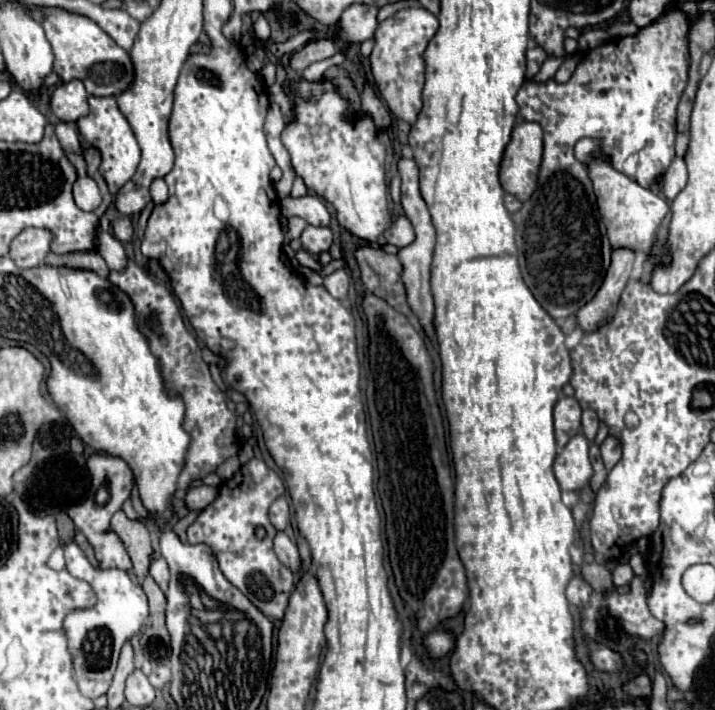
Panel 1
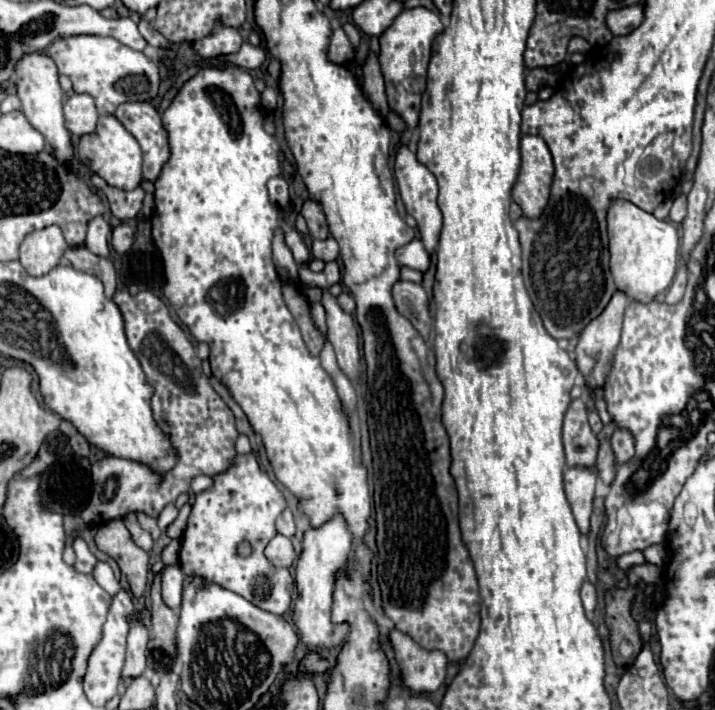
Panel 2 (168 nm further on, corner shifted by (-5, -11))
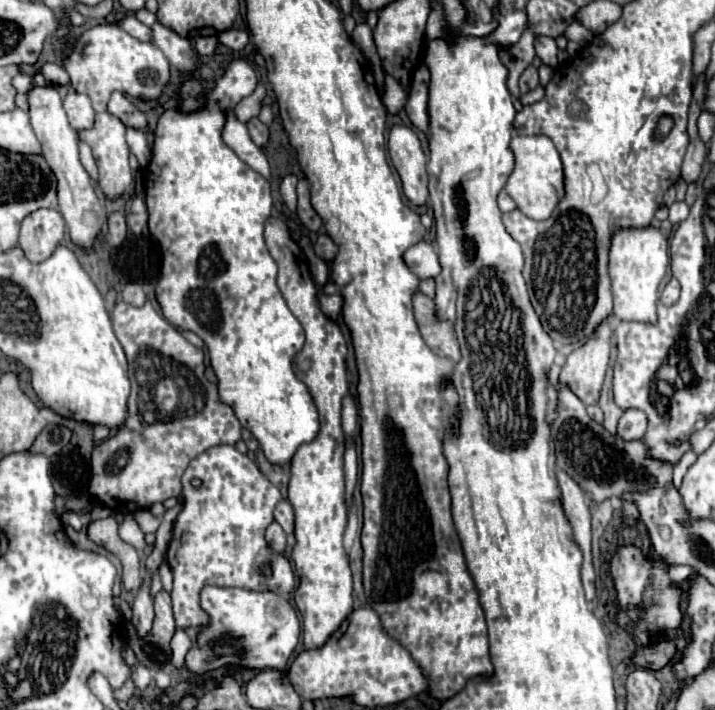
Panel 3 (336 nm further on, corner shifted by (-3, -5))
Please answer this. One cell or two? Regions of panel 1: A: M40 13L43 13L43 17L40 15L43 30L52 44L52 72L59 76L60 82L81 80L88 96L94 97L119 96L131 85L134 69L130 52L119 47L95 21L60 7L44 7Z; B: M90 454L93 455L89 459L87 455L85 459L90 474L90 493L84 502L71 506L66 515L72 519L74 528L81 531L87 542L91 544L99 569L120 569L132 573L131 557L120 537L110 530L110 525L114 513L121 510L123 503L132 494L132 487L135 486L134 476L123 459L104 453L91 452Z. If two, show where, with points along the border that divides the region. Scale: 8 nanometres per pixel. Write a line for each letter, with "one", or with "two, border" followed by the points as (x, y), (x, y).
A: one
B: one

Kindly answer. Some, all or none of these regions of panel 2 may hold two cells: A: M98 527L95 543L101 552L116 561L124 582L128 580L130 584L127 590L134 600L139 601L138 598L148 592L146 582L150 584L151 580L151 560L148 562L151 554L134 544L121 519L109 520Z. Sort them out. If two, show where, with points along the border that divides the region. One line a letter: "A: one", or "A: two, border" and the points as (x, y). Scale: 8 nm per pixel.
A: one

